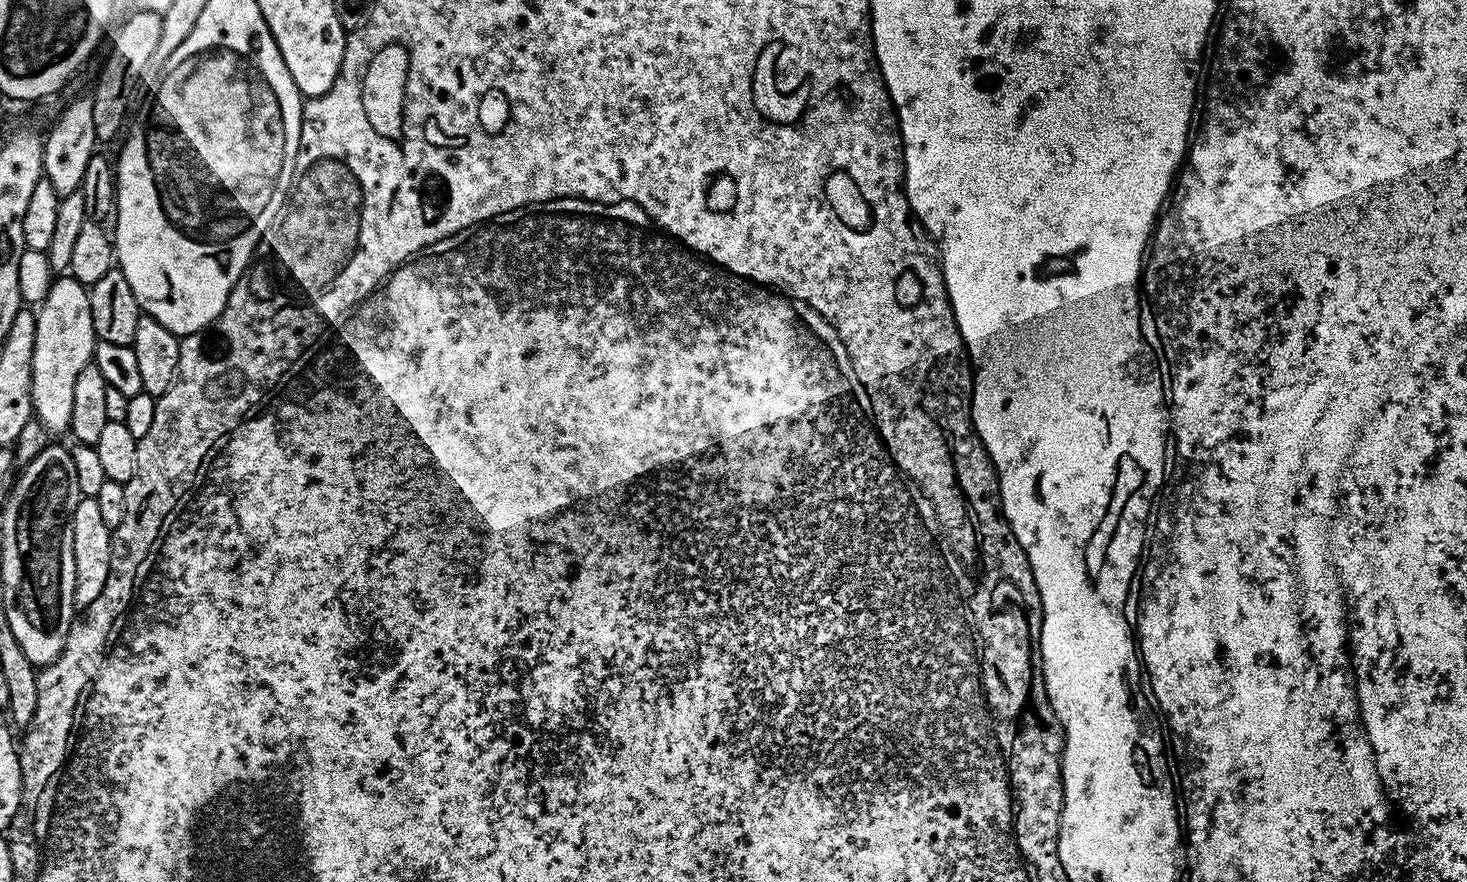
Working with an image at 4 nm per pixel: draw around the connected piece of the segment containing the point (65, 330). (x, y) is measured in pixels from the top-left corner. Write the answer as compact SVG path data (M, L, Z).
M71 274L55 277L36 312L36 337L34 338L34 362L32 363L32 411L35 419L40 420L50 434L69 431L70 409L74 406L74 381L82 366L93 363L98 339L91 317L89 289L73 278Z

